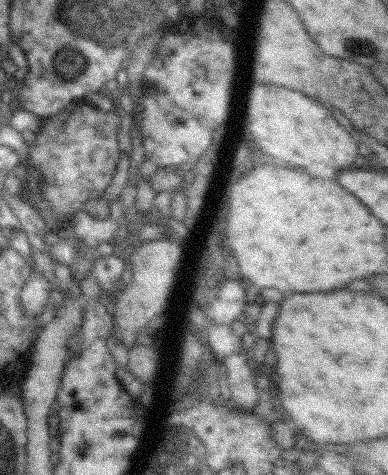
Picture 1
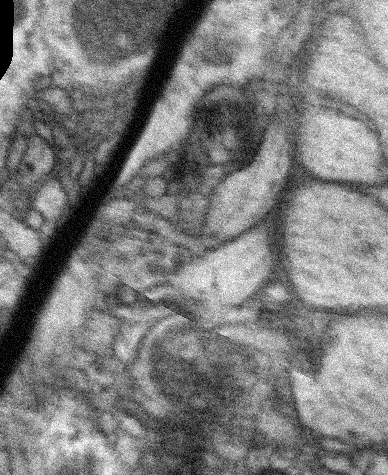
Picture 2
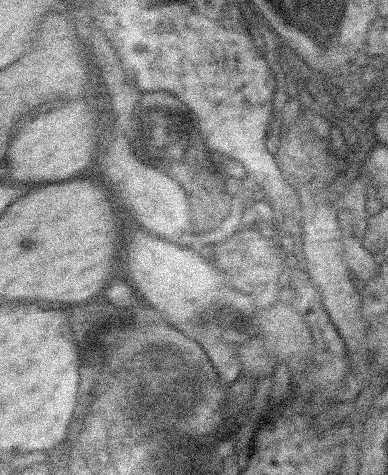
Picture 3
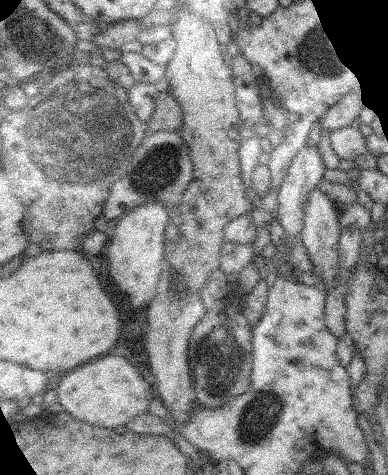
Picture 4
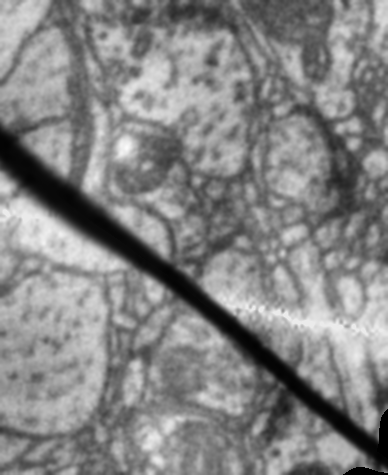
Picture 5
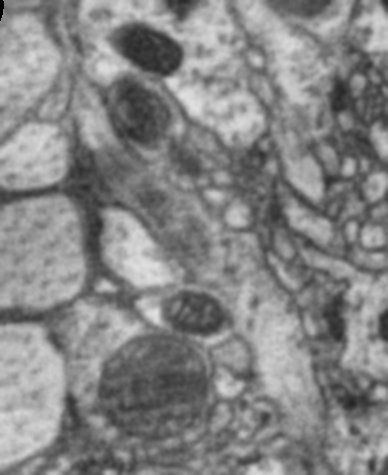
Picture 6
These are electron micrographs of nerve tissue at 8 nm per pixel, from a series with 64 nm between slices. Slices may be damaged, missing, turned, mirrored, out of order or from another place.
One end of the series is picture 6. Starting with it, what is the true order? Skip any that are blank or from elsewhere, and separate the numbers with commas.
6, 4, 2, 3, 5, 1

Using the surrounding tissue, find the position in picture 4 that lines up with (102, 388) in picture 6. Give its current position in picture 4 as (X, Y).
(34, 161)

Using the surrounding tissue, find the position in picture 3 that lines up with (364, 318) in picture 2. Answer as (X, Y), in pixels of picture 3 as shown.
(31, 313)

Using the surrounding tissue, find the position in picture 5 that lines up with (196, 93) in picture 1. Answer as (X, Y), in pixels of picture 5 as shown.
(198, 95)

